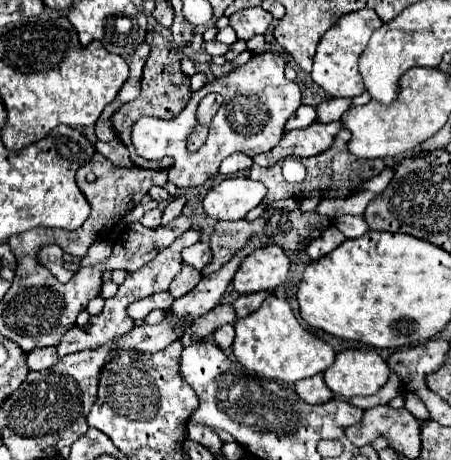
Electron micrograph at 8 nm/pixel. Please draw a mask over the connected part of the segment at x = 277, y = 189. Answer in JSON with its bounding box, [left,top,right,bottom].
[249,129,385,203]

